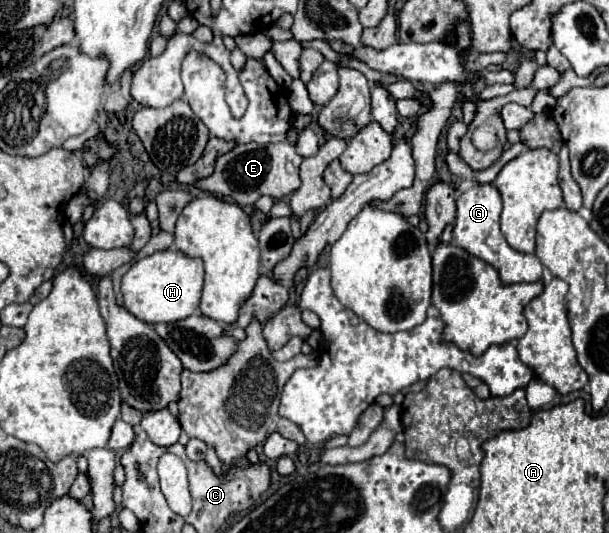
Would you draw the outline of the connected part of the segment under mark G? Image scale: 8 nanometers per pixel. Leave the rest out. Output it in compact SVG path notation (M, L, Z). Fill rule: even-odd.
M479 184L469 188L457 198L457 218L453 226L453 242L461 248L465 248L469 254L485 260L487 264L493 264L497 268L501 280L505 284L515 282L537 282L541 280L543 264L537 260L535 254L523 254L513 250L501 230L499 230L499 214L501 214L501 194L491 184Z

